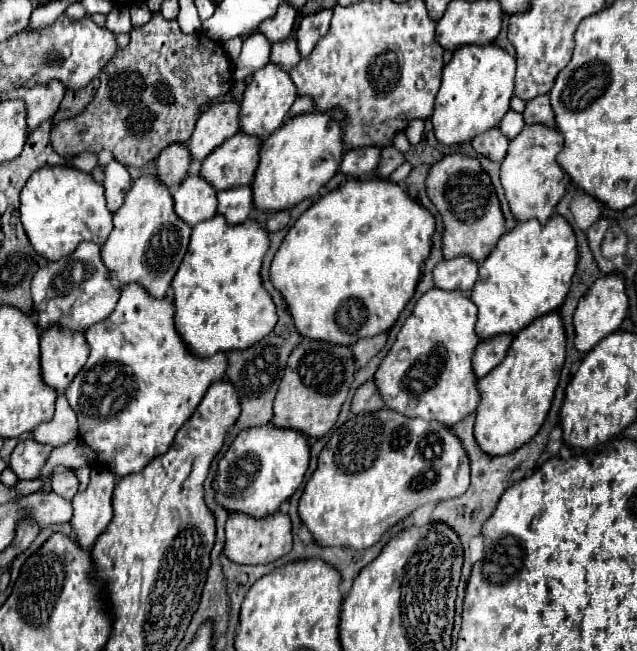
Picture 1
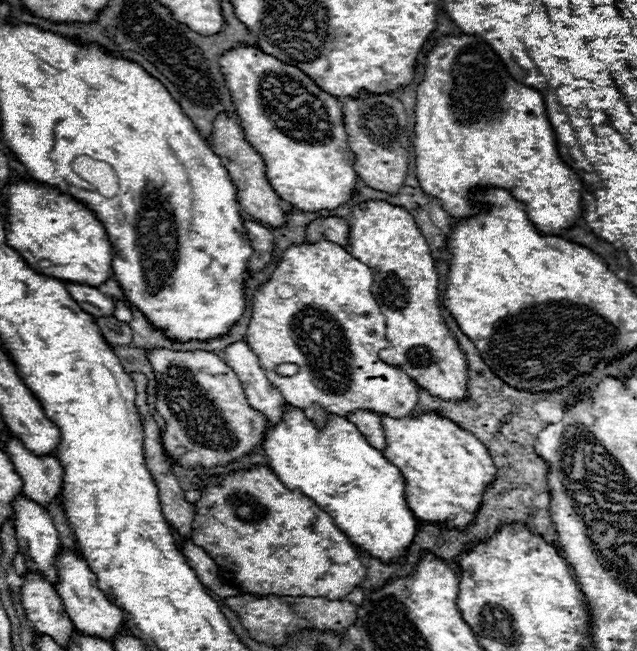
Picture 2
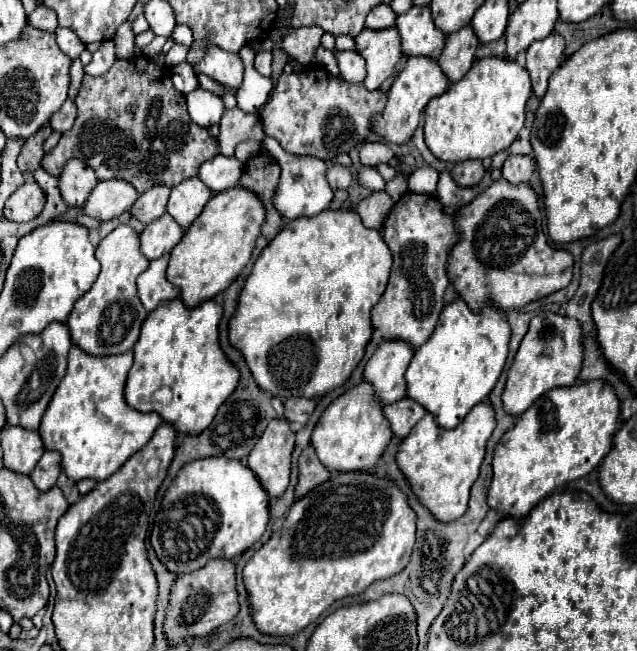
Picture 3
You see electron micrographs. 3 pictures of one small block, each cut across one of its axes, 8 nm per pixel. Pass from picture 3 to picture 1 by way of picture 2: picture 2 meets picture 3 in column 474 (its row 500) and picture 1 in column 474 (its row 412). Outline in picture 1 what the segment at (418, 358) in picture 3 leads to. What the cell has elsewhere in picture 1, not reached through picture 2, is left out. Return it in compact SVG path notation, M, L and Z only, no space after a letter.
M554 214L546 224L534 218L516 224L480 264L478 280L470 292L472 302L478 306L476 336L484 342L500 334L516 334L532 320L558 310L570 290L576 260L576 236L562 216Z

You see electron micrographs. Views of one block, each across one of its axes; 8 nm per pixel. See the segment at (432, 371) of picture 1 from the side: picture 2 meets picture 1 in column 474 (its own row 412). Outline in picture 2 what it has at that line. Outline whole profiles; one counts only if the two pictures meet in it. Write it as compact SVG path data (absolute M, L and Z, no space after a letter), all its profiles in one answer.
M320 240L316 244L290 244L284 254L278 256L276 268L272 270L268 282L254 292L246 342L252 352L258 354L260 364L266 370L274 370L278 364L286 362L298 366L298 374L294 378L270 378L270 382L282 392L288 404L302 408L306 416L318 424L322 424L324 410L338 416L348 416L348 412L354 410L372 410L376 414L404 418L418 404L416 382L402 368L390 366L378 356L380 350L390 348L390 342L386 338L382 312L370 288L372 270L364 262L350 256L342 246L330 240Z

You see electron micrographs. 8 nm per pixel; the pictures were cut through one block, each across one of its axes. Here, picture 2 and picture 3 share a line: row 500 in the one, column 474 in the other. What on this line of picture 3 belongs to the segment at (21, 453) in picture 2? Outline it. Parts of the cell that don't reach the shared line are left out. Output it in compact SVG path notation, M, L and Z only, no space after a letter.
M470 26L448 36L446 48L442 50L442 54L436 62L450 82L458 82L470 70L478 44L480 42Z

